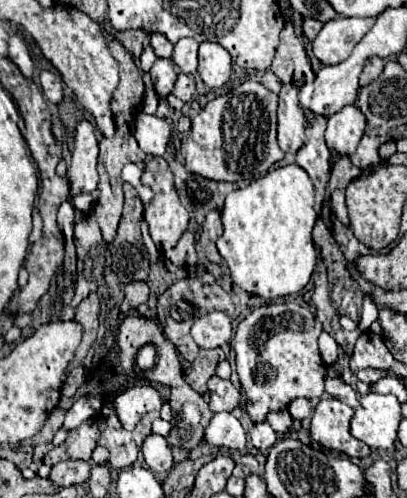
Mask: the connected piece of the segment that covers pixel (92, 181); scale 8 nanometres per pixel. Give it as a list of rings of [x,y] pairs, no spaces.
[[[81,120],[75,130],[75,148],[71,152],[71,164],[67,168],[67,180],[71,184],[71,196],[79,192],[95,192],[99,186],[97,174],[97,136],[89,120]]]

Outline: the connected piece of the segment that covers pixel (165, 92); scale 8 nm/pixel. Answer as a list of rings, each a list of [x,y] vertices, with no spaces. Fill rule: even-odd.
[[[157,58],[157,62],[153,64],[153,68],[149,70],[151,80],[155,84],[157,94],[161,94],[161,98],[167,98],[173,90],[173,84],[177,80],[177,66],[173,60],[165,60],[165,58]]]

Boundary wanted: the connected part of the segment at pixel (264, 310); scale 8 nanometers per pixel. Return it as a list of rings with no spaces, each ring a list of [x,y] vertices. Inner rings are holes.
[[[295,302],[261,306],[239,322],[233,346],[235,370],[245,388],[247,414],[253,422],[265,422],[267,412],[283,410],[299,396],[311,400],[323,394],[327,366],[317,348],[321,330],[313,312]]]

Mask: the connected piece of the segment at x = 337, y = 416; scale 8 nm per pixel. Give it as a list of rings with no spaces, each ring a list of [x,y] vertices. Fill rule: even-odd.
[[[323,398],[311,416],[311,438],[321,446],[351,458],[369,456],[371,450],[349,432],[353,408],[337,398]]]

